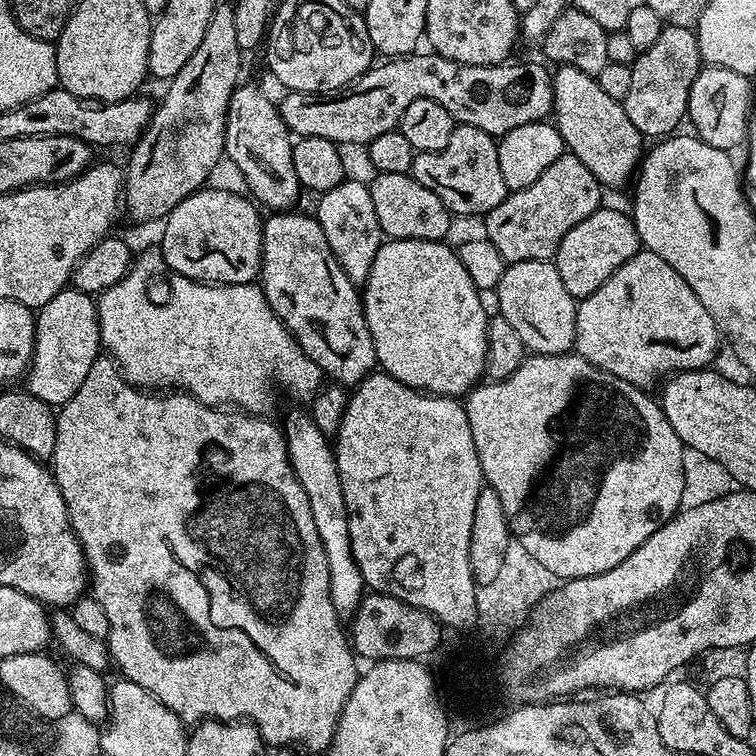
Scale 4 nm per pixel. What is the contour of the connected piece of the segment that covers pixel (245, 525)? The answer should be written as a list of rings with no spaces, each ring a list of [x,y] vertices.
[[[101,354],[97,356],[94,366],[90,366],[90,371],[86,374],[82,386],[78,386],[78,394],[74,394],[74,398],[70,398],[70,402],[59,405],[56,412],[56,441],[54,442],[54,454],[50,458],[50,467],[58,490],[62,490],[62,498],[66,502],[66,510],[74,534],[80,539],[84,558],[88,561],[90,595],[99,602],[102,610],[106,612],[106,618],[110,621],[110,630],[108,631],[106,643],[111,663],[114,668],[116,664],[117,670],[120,671],[119,675],[130,682],[138,682],[138,686],[142,686],[142,690],[154,694],[154,698],[158,698],[158,702],[162,702],[162,706],[174,710],[174,714],[178,714],[178,718],[184,721],[185,725],[195,726],[201,720],[247,722],[253,724],[259,730],[265,745],[304,743],[310,751],[323,753],[328,745],[332,743],[332,735],[336,729],[336,724],[340,721],[342,710],[356,685],[358,657],[352,650],[345,629],[344,632],[340,629],[342,617],[334,610],[334,602],[330,602],[330,566],[326,566],[326,550],[322,550],[322,538],[318,538],[318,530],[314,526],[314,517],[310,515],[310,502],[306,502],[306,490],[302,490],[302,486],[292,469],[281,425],[279,423],[271,424],[268,418],[260,414],[249,414],[243,410],[221,410],[219,407],[203,404],[200,400],[195,400],[192,396],[189,396],[187,392],[179,390],[172,390],[167,394],[149,394],[147,391],[131,384],[120,373],[120,367],[117,366],[111,356]]]

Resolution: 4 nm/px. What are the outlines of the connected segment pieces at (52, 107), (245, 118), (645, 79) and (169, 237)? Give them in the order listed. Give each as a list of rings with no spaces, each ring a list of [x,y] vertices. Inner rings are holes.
[[[51,88],[34,102],[36,108],[35,135],[69,136],[92,145],[93,149],[124,148],[135,145],[144,134],[144,129],[152,121],[153,101],[148,101],[144,94],[128,96],[113,104],[103,102],[89,103],[80,97],[70,94],[65,88]]]
[[[247,82],[241,83],[234,90],[230,98],[230,106],[226,114],[226,130],[224,131],[224,156],[233,161],[245,175],[247,191],[251,197],[268,210],[288,210],[292,204],[302,195],[302,189],[298,182],[298,174],[294,174],[292,165],[292,146],[294,140],[288,127],[284,125],[284,119],[280,117],[280,109],[260,88],[255,88]]]
[[[673,24],[665,26],[654,46],[639,53],[631,66],[630,90],[622,102],[626,118],[634,122],[640,135],[645,138],[667,138],[673,135],[679,129],[676,127],[685,123],[690,86],[694,86],[694,78],[698,78],[702,67],[695,31]]]
[[[206,186],[178,202],[178,206],[168,213],[158,251],[164,257],[166,266],[179,276],[200,280],[203,284],[251,284],[259,277],[262,264],[264,220],[259,211],[261,209],[247,195]]]

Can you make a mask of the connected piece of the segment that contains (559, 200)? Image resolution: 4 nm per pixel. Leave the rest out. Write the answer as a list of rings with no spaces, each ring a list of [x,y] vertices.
[[[565,154],[553,162],[542,173],[538,182],[517,192],[509,192],[507,198],[498,202],[494,210],[485,212],[483,235],[492,243],[494,250],[508,264],[527,260],[552,260],[556,255],[560,240],[582,218],[590,218],[602,206],[600,200],[601,184],[578,162],[578,158]]]

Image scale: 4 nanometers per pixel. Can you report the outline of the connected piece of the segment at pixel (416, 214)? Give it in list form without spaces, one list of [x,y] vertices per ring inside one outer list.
[[[377,172],[368,185],[371,201],[374,202],[378,224],[385,237],[394,240],[439,240],[452,228],[453,213],[434,194],[434,190],[426,190],[422,182],[418,182],[409,173],[386,174]]]

